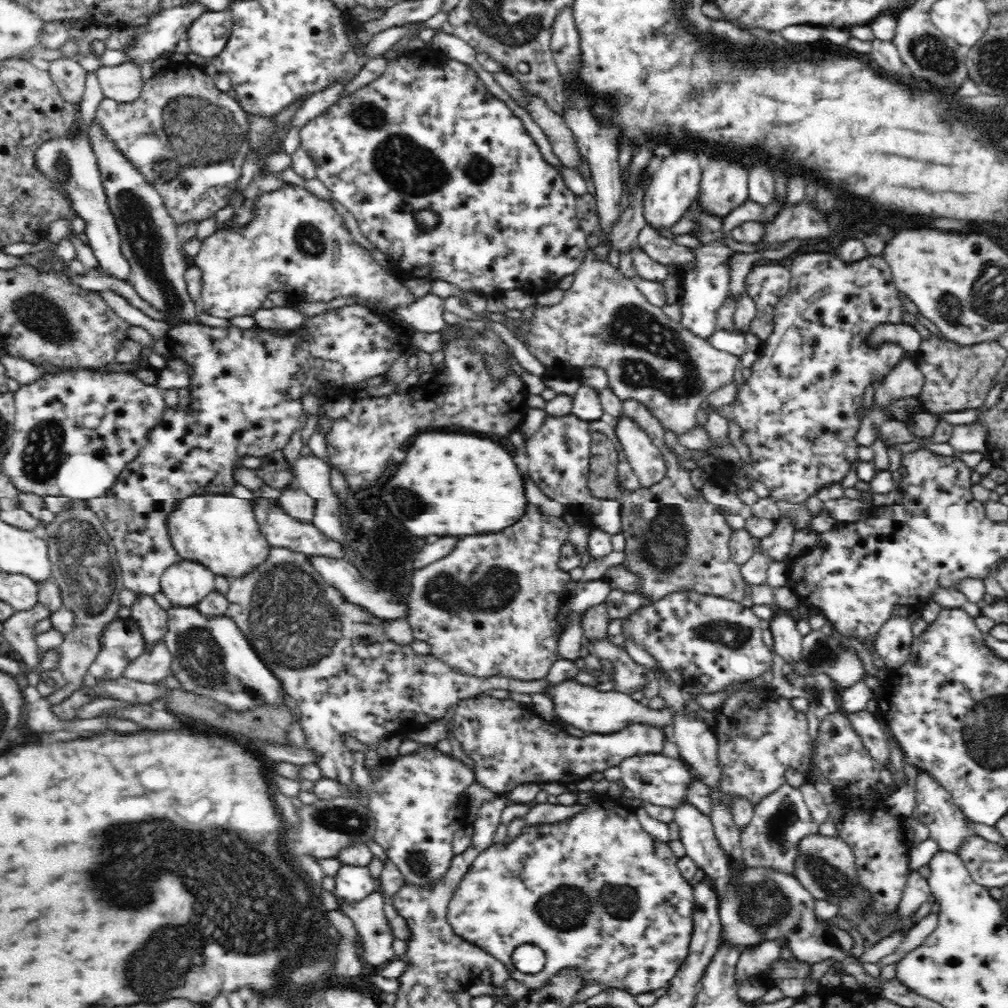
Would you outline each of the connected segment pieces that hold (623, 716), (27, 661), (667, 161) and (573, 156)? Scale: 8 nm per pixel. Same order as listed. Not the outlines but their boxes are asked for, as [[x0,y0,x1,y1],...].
[[546,678,672,733],[4,602,52,668],[644,150,705,228],[529,94,582,168]]

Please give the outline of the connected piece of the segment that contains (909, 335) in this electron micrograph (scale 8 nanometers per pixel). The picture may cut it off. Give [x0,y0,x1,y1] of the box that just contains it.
[869,323,923,354]

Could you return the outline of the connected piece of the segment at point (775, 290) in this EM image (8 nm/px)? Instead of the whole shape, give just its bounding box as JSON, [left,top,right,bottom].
[745,266,790,342]

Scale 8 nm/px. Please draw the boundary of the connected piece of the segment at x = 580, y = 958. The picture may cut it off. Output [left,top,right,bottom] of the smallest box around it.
[448,796,696,995]

